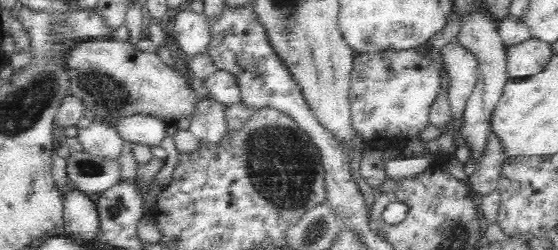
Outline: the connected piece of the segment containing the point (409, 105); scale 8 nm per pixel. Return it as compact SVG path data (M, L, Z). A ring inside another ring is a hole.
M419 45L408 49L391 49L360 53L354 58L350 76L349 101L351 122L365 142L371 138L386 138L393 128L412 140L429 125L431 106L437 100L443 84L443 55L435 48Z

